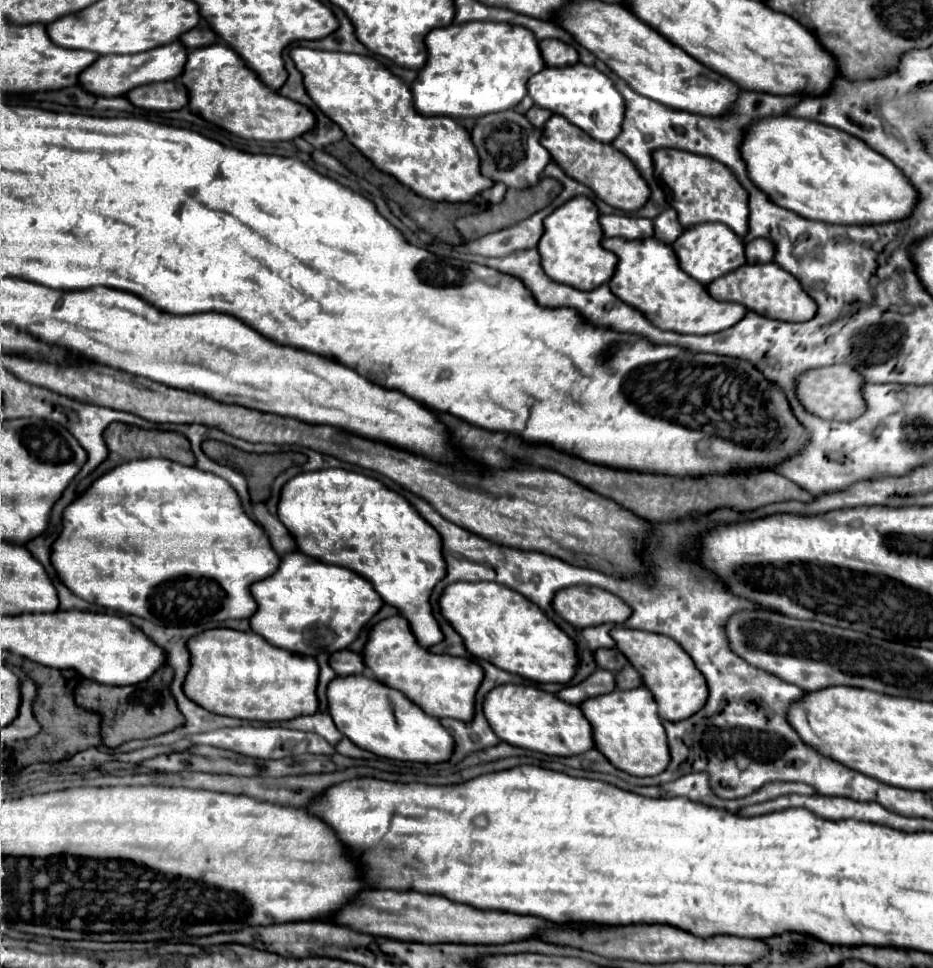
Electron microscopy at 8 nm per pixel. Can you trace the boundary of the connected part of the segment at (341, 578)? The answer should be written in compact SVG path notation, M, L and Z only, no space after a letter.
M301 552L281 554L277 572L255 582L251 594L257 602L257 612L249 618L251 630L277 648L309 656L337 652L349 646L361 626L383 606L383 600L365 578L341 566L307 558Z

